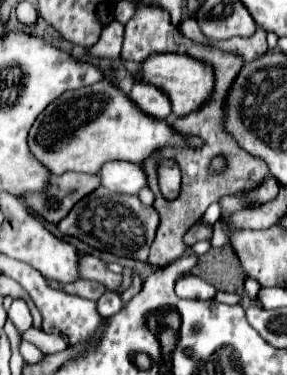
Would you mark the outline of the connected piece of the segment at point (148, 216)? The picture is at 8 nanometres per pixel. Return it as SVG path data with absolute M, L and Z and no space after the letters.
M97 192L79 200L71 212L57 224L63 236L79 238L81 242L93 246L95 250L111 252L115 256L147 260L149 246L155 238L159 226L159 216L151 206L141 204L137 196L97 196Z

